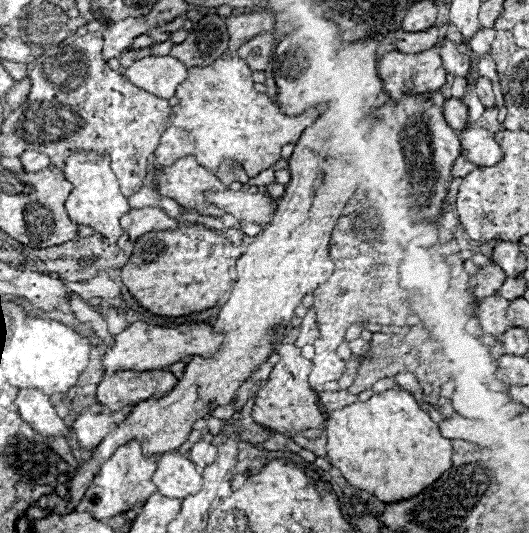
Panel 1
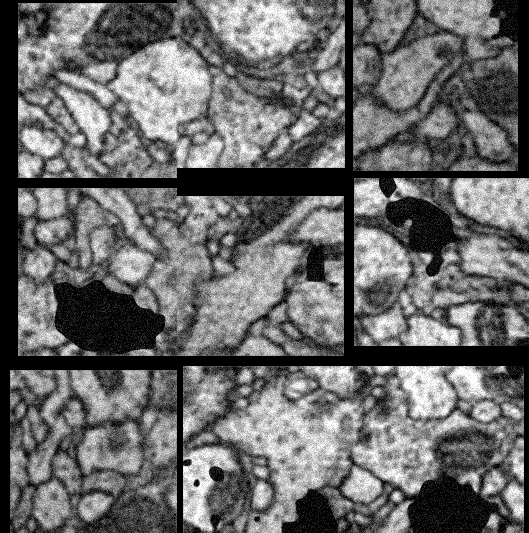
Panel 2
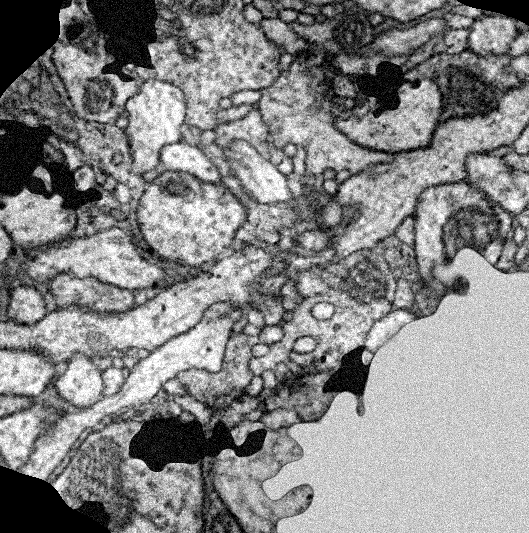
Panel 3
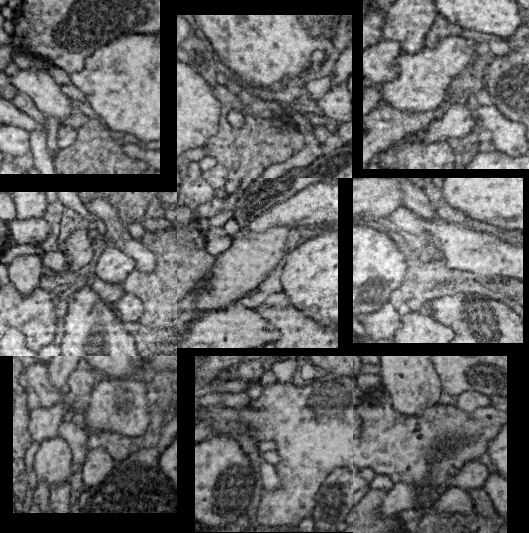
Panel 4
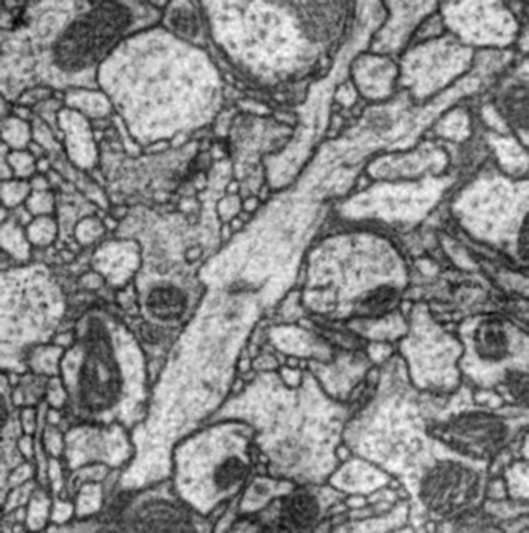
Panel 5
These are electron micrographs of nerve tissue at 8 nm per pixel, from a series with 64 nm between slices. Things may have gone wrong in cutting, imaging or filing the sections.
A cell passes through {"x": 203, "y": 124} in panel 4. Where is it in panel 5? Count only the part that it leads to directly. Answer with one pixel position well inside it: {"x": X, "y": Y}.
{"x": 162, "y": 86}

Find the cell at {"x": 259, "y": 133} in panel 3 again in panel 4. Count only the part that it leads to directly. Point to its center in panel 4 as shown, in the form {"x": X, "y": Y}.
{"x": 303, "y": 343}

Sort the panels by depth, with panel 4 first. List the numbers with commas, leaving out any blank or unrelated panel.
4, 2, 1, 5, 3

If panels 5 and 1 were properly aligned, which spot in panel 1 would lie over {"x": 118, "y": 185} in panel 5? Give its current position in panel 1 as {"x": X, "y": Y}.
{"x": 423, "y": 344}

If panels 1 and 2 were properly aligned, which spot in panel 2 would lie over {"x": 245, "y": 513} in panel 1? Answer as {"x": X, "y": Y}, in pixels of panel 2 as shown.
{"x": 299, "y": 21}

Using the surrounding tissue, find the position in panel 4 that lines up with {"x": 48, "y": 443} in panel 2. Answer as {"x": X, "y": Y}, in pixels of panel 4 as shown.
{"x": 51, "y": 408}

